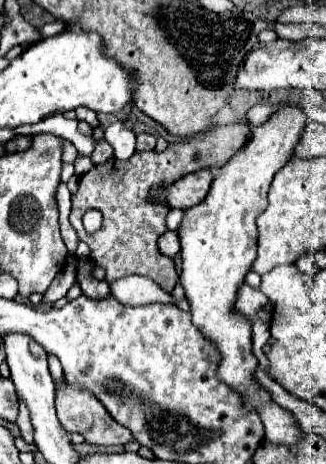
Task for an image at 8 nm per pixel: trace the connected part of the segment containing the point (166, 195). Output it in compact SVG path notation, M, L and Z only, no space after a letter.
M198 170L192 174L186 174L186 178L178 178L176 182L172 182L170 186L154 186L154 190L150 190L150 200L154 202L162 202L164 206L180 208L180 210L188 210L194 204L200 204L212 184L212 174L210 170Z

